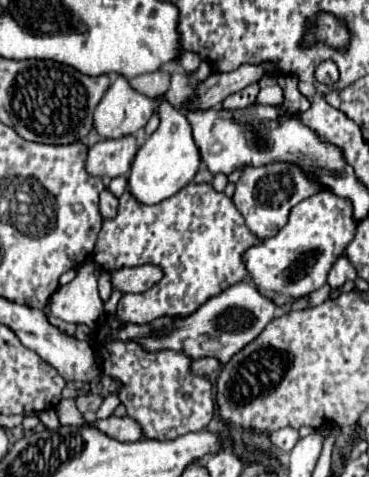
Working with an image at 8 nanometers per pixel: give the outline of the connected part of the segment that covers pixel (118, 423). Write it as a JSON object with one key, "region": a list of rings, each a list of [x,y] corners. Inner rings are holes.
{"region":[[[111,415],[109,419],[103,419],[103,421],[95,421],[93,423],[95,427],[99,427],[103,433],[107,433],[109,437],[117,439],[117,441],[141,441],[145,439],[145,433],[143,433],[143,427],[131,419],[131,417],[115,417]]]}

